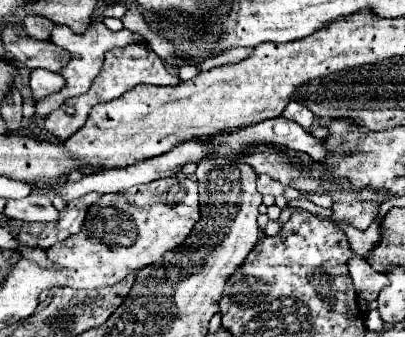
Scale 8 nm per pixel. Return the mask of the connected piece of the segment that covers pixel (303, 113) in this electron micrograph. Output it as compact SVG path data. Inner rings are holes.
M290 102L290 104L286 106L286 110L284 110L284 116L286 116L288 120L298 122L298 124L300 124L306 132L310 132L310 130L312 130L312 124L314 124L314 114L312 114L306 106Z

